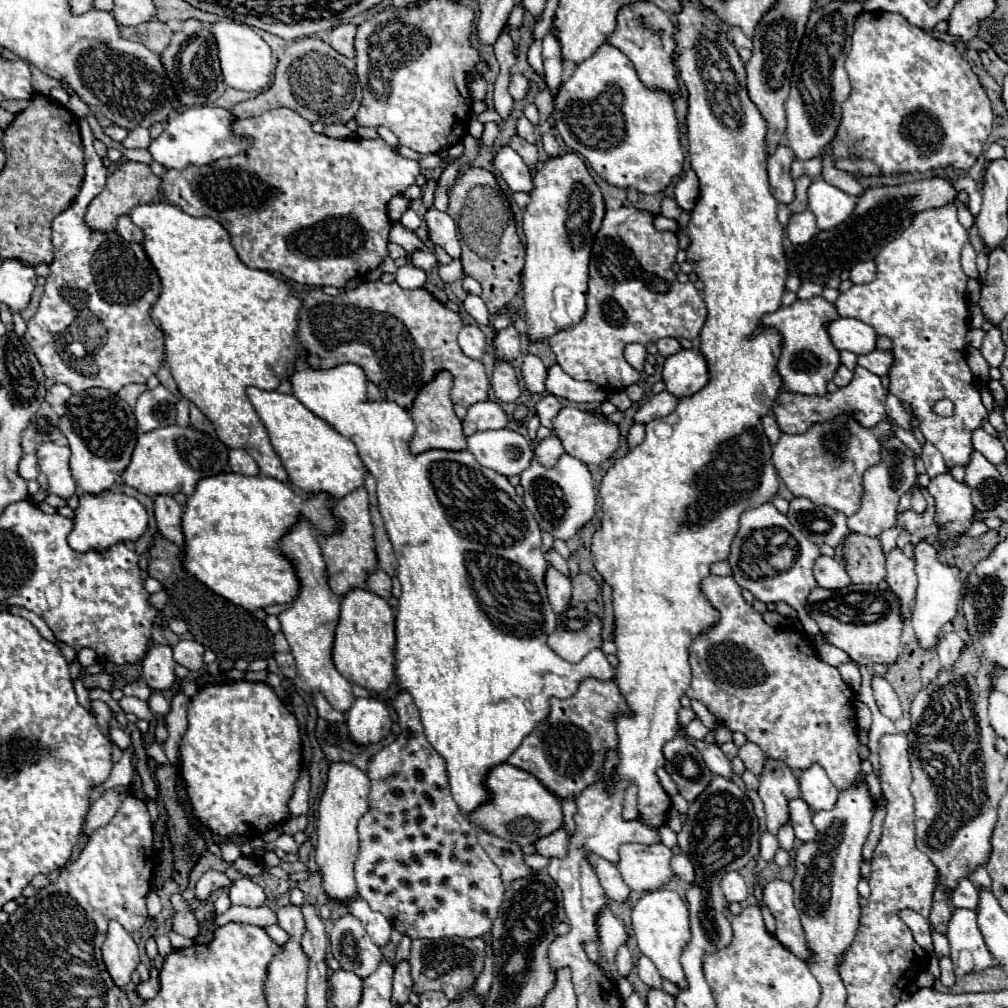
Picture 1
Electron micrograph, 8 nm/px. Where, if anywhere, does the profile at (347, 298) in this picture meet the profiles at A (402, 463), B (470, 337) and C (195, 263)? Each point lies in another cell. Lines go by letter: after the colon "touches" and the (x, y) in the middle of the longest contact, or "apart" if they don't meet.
A: touches (334, 365)
B: touches (461, 348)
C: touches (297, 322)

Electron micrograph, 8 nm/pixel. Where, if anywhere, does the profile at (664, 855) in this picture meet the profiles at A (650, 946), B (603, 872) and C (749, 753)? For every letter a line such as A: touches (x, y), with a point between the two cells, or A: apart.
A: touches (653, 889)
B: touches (622, 877)
C: apart

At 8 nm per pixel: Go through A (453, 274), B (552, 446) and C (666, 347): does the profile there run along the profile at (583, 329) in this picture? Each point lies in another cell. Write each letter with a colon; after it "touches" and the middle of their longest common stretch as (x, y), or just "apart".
A: apart
B: apart
C: touches (668, 337)

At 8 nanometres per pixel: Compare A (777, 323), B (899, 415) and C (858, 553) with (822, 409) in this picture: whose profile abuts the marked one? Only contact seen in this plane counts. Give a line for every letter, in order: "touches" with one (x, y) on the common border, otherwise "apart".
A: touches (805, 394)
B: touches (885, 404)
C: apart

